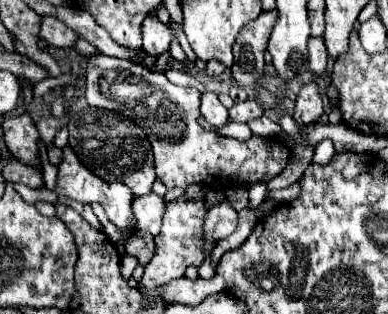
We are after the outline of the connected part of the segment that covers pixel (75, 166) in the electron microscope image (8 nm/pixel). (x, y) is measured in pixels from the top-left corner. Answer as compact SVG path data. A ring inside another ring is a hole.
M69 145L63 147L63 161L59 163L57 169L59 169L59 173L57 173L57 181L55 181L55 189L53 191L59 197L67 197L67 199L73 199L73 201L79 201L79 203L99 203L105 209L105 213L111 219L111 223L115 223L125 233L133 231L133 225L131 225L131 221L133 221L131 219L133 193L131 193L131 189L127 189L119 181L105 183L103 179L99 179L97 175L93 175L89 169L85 169L81 165L81 161L77 159L77 155L73 153L73 149Z

